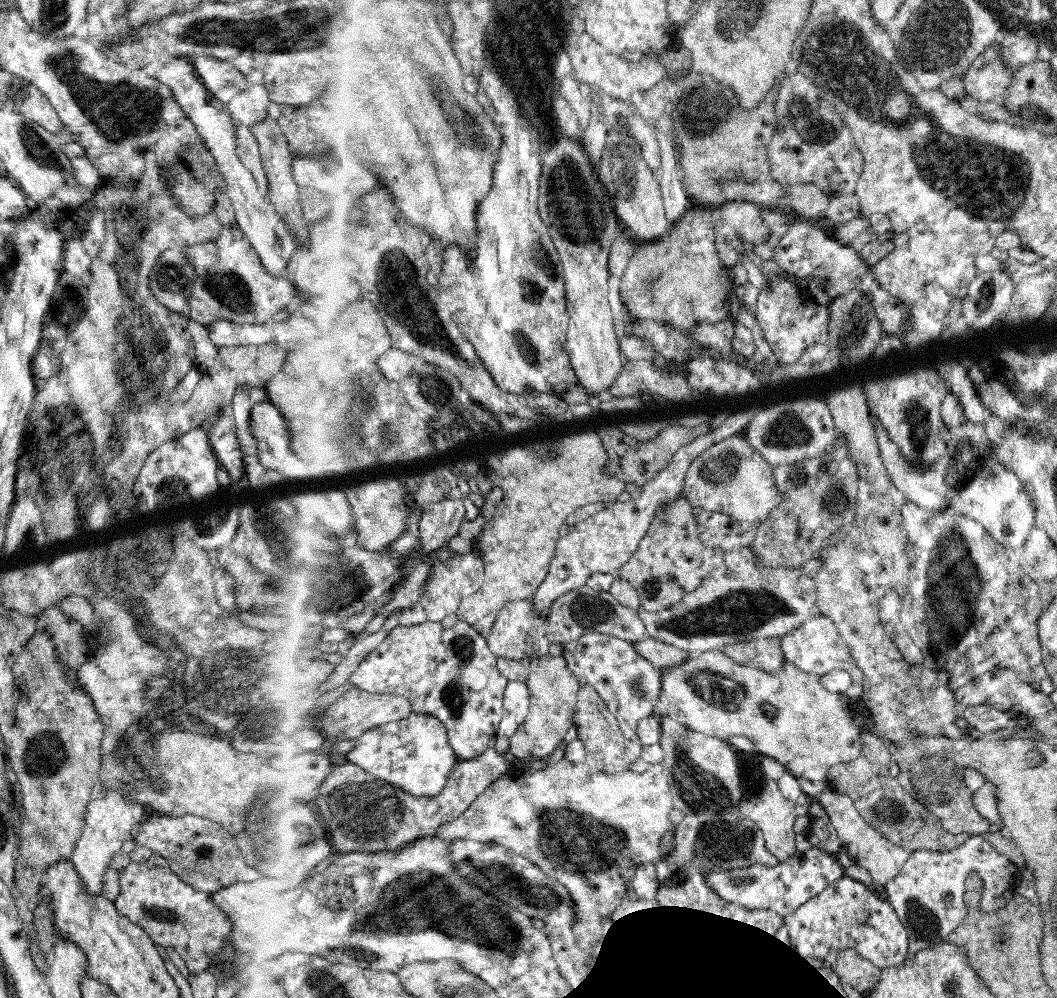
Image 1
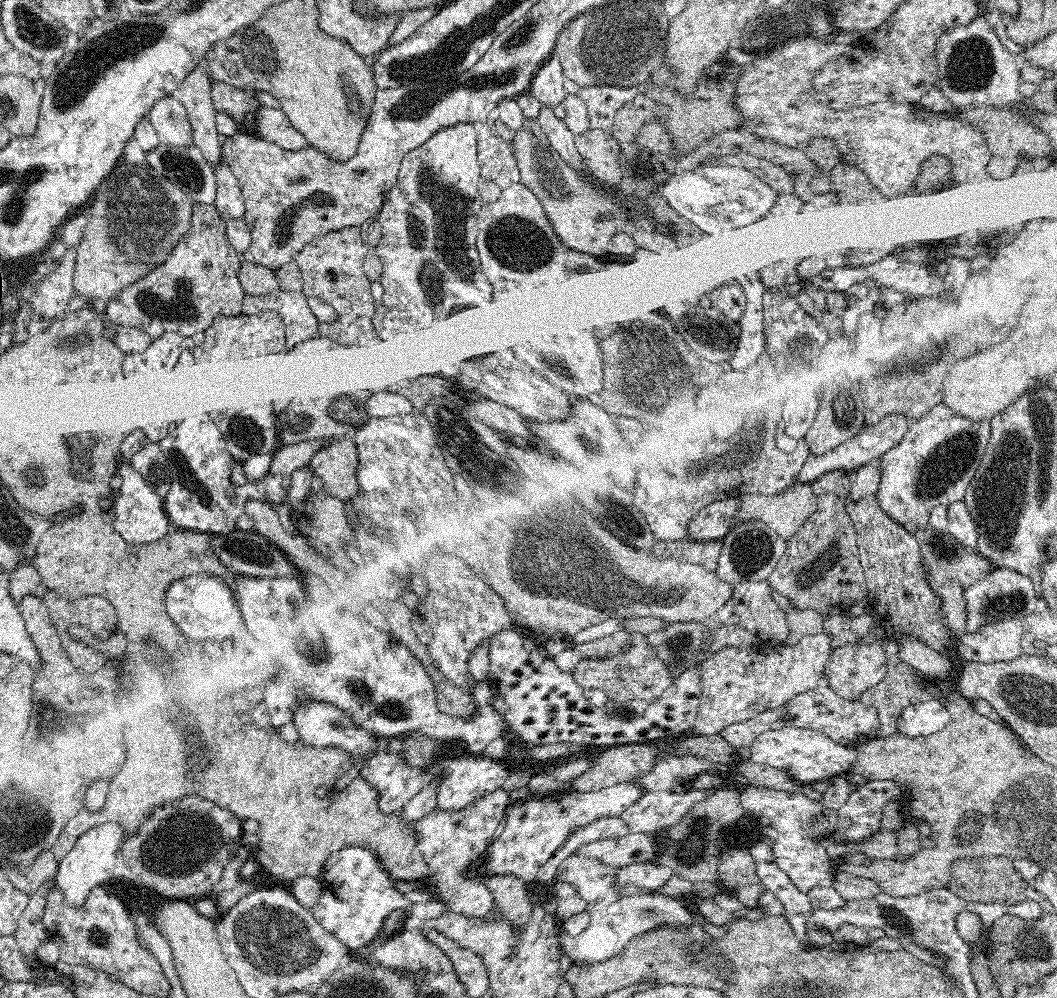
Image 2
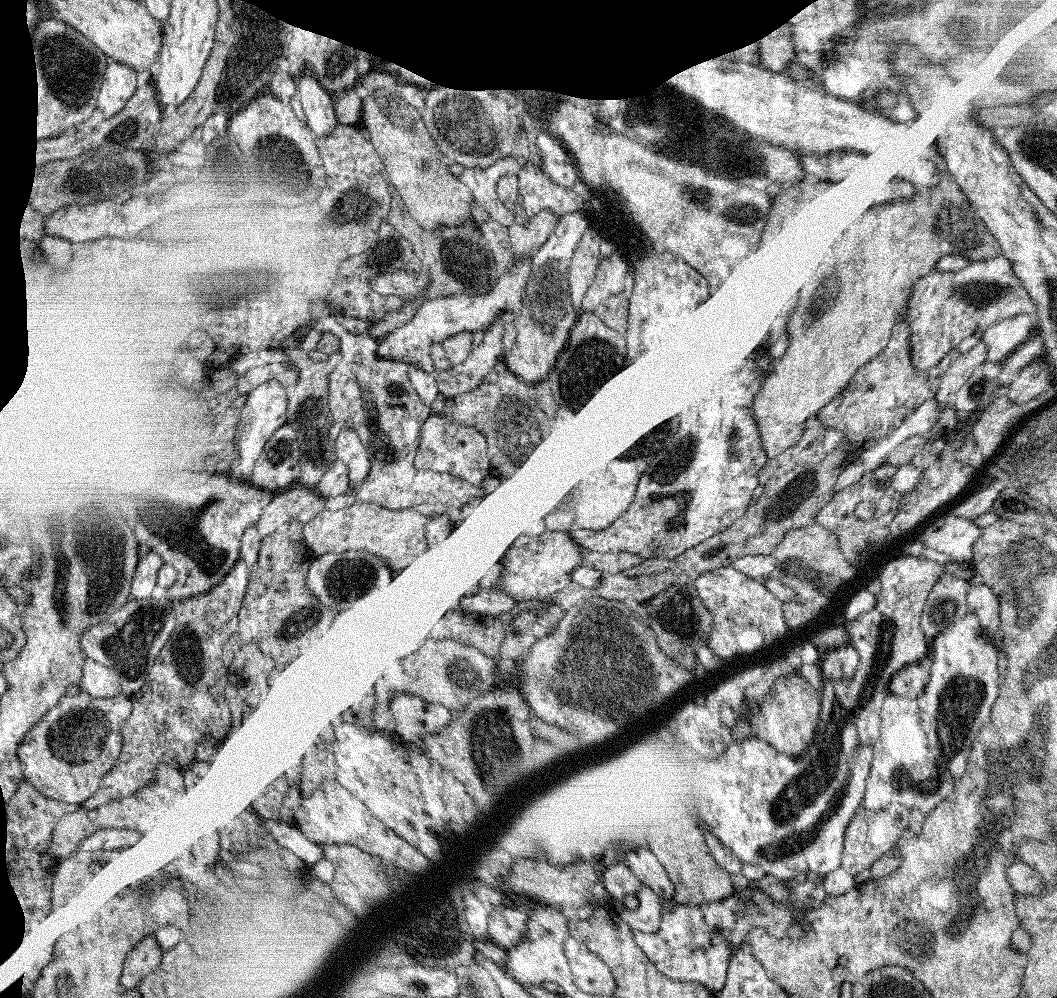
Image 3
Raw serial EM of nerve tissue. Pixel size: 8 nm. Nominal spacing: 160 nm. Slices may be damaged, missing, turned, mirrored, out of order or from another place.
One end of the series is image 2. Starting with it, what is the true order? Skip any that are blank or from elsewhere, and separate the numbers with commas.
2, 3, 1

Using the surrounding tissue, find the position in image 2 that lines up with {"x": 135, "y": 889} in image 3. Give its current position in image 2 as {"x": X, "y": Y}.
{"x": 1029, "y": 826}

